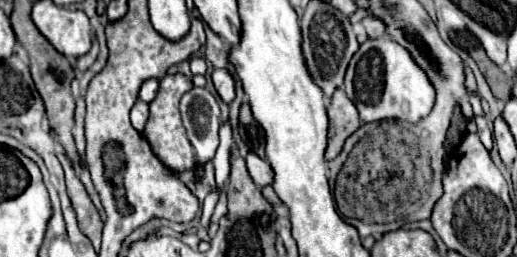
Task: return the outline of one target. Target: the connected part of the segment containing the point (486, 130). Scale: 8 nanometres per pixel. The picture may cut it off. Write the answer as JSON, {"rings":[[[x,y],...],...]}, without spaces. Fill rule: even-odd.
{"rings":[[[476,117],[476,125],[478,125],[478,135],[480,135],[480,141],[484,143],[484,147],[490,151],[492,149],[492,131],[486,123],[484,117]]]}

